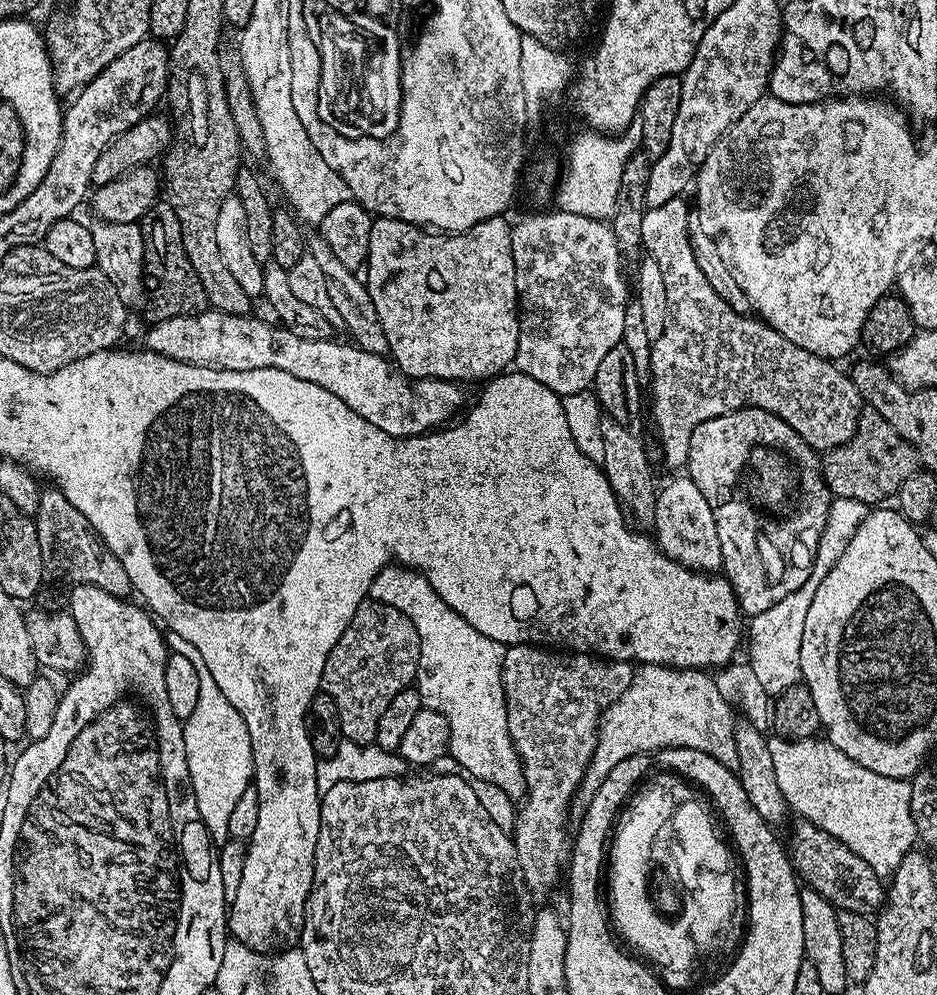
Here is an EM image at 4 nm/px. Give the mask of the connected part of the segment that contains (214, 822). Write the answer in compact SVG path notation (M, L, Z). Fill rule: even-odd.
M175 637L174 651L190 658L194 662L194 670L198 670L198 702L194 702L194 712L190 718L183 721L184 741L186 742L186 762L190 770L190 782L194 790L196 799L196 809L200 815L199 823L208 831L208 839L213 845L223 846L229 840L228 830L230 828L230 814L234 811L234 805L242 794L252 784L252 747L250 746L250 730L246 730L246 722L234 706L230 706L230 701L226 699L226 694L218 690L218 682L206 670L206 662L202 662L202 654L186 642L186 638Z

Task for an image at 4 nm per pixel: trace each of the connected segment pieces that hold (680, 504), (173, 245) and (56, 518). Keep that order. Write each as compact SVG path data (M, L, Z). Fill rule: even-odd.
M687 474L661 487L656 493L654 510L654 539L660 549L671 560L686 566L691 572L716 574L722 568L722 542L718 542L718 526L714 526L714 514L710 502L702 498L702 490L694 486Z
M157 202L139 221L139 226L144 236L144 287L148 308L152 311L151 319L158 321L175 316L193 316L196 312L205 311L208 308L206 290L202 290L202 282L198 274L194 274L190 258L186 258L178 214L174 214L167 202Z
M55 486L45 487L40 493L40 505L34 517L38 530L38 550L42 550L42 566L49 577L65 580L68 586L89 584L98 586L98 590L106 590L106 594L114 594L121 598L133 595L130 574L126 574L126 566L118 562L104 541L86 522L86 518L70 502L60 489Z

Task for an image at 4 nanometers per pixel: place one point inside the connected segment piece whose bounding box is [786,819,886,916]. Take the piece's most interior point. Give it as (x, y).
(830, 868)

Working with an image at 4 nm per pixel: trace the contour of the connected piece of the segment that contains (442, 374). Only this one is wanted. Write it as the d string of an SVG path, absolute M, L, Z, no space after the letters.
M385 216L373 219L370 230L370 246L368 247L368 263L366 265L366 283L368 293L374 302L374 310L378 310L378 322L382 322L382 330L386 330L388 352L395 367L405 377L418 380L464 380L487 381L500 375L515 361L518 350L518 334L520 333L520 317L518 315L518 297L516 295L516 279L514 278L514 254L512 253L511 223L507 224L504 216L495 216L482 223L467 228L465 232L455 234L433 234L423 227L407 224Z

